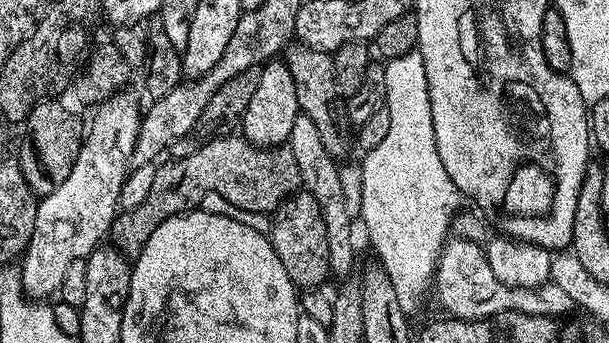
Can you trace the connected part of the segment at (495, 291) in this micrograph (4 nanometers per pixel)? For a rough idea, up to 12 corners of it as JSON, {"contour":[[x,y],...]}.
{"contour":[[460,236],[437,259],[448,317],[499,312],[561,320],[577,310],[554,282],[503,284],[484,249]]}

